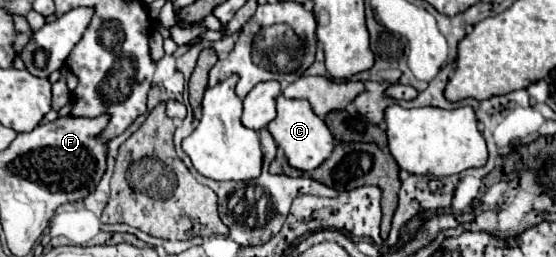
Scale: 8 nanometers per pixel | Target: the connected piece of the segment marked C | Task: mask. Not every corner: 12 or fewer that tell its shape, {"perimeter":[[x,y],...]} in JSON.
{"perimeter":[[277,97],[267,125],[299,171],[317,169],[333,135],[311,105]]}

